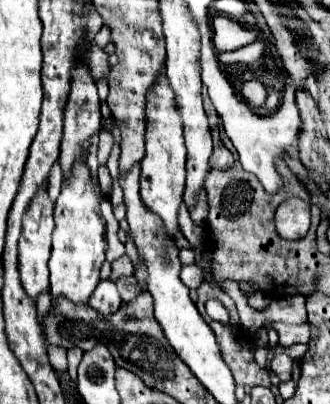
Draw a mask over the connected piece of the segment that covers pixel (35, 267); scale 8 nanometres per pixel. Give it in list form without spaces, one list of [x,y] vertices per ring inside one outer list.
[[[40,189],[36,197],[32,199],[32,205],[28,207],[28,213],[24,213],[22,221],[22,235],[20,235],[20,257],[18,257],[18,271],[20,271],[20,281],[26,291],[26,295],[34,301],[42,293],[48,293],[48,257],[50,257],[50,235],[54,229],[54,219],[52,219],[52,201],[48,199],[46,189]]]

